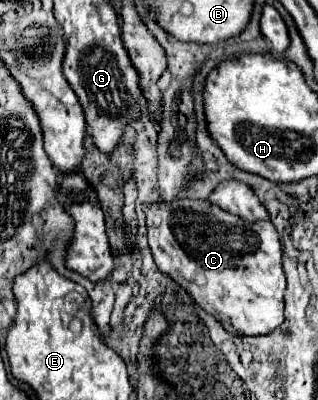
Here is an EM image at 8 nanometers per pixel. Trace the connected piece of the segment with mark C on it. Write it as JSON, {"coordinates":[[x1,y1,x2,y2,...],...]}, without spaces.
{"coordinates":[[241,181,219,183,209,201,185,197,171,203,155,201,143,205,153,259,159,271,179,283,227,333,267,335,283,323,285,307,279,235,271,221,259,221,267,219,267,209,259,203,251,187]]}

